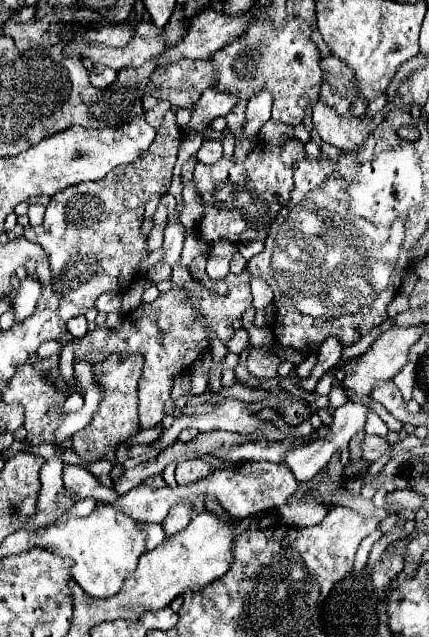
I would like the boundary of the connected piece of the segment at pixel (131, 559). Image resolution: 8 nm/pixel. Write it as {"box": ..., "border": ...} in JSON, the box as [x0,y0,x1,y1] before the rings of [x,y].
{"box":[33,505,147,597],"border":[[[103,505],[87,517],[69,519],[63,525],[51,525],[33,535],[33,541],[63,559],[73,561],[71,577],[83,587],[91,597],[111,597],[115,595],[127,575],[135,571],[139,557],[145,553],[147,533],[141,529],[143,523],[135,523],[127,513],[115,509],[113,505]]]}

